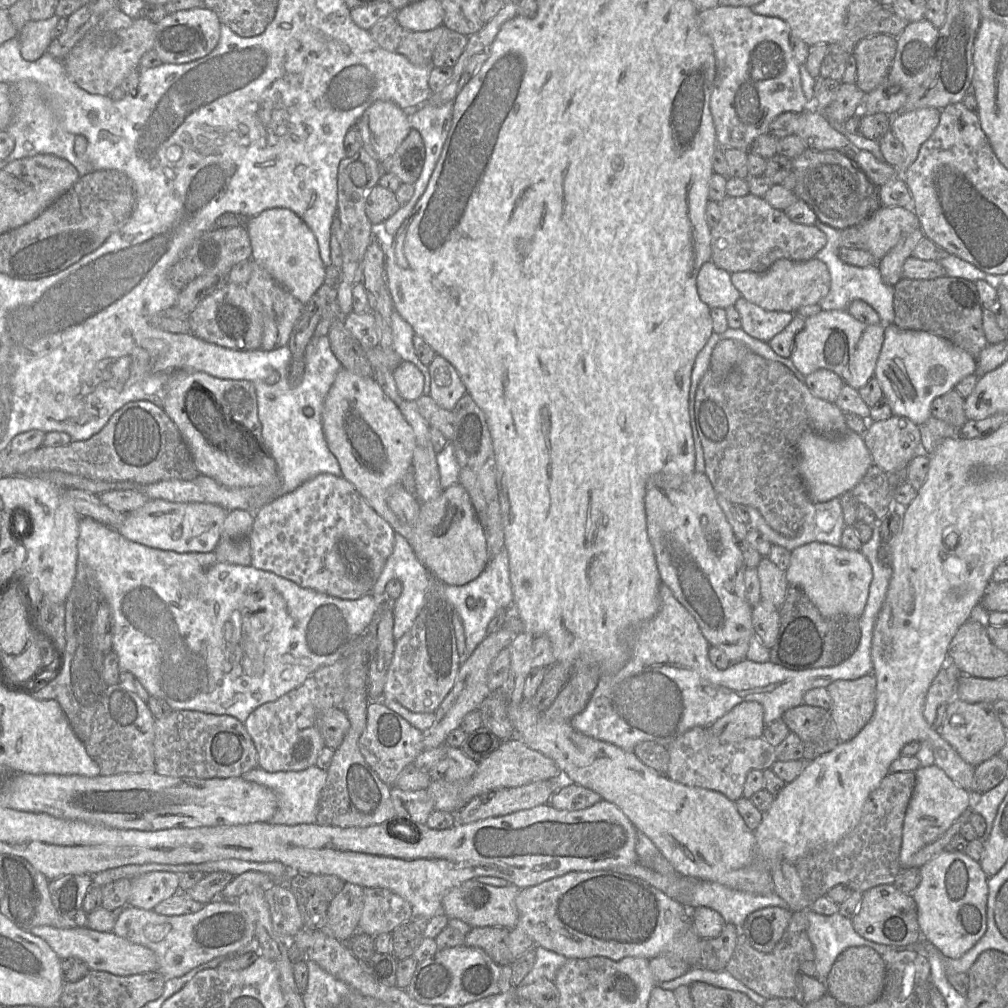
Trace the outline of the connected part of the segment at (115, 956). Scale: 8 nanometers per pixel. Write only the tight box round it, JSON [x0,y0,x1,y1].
[27,926,157,976]

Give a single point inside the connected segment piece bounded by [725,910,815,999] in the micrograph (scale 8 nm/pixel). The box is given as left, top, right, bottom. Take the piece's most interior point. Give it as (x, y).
(773, 974)

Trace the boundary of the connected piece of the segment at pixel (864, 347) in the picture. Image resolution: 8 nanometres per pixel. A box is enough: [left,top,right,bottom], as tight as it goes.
[790,310,885,390]

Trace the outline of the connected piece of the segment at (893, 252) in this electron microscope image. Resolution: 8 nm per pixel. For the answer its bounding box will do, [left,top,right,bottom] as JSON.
[877,228,924,286]

